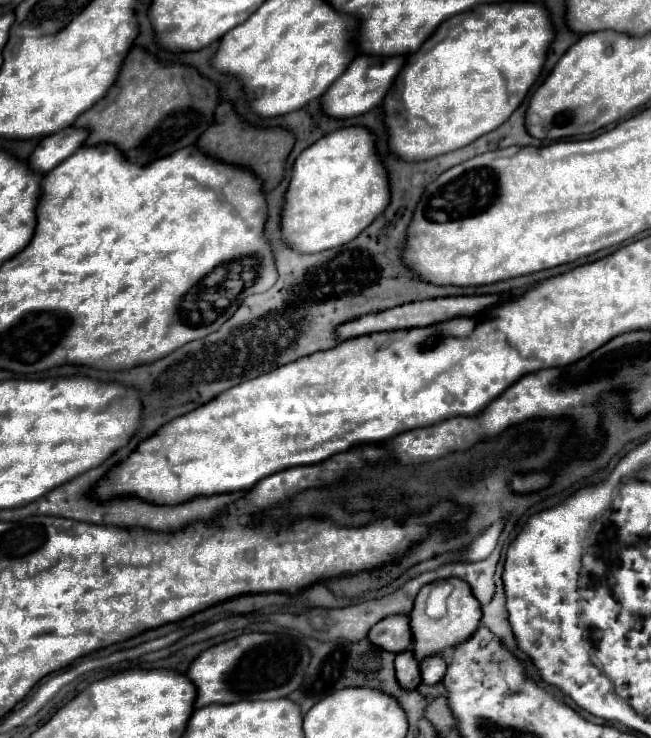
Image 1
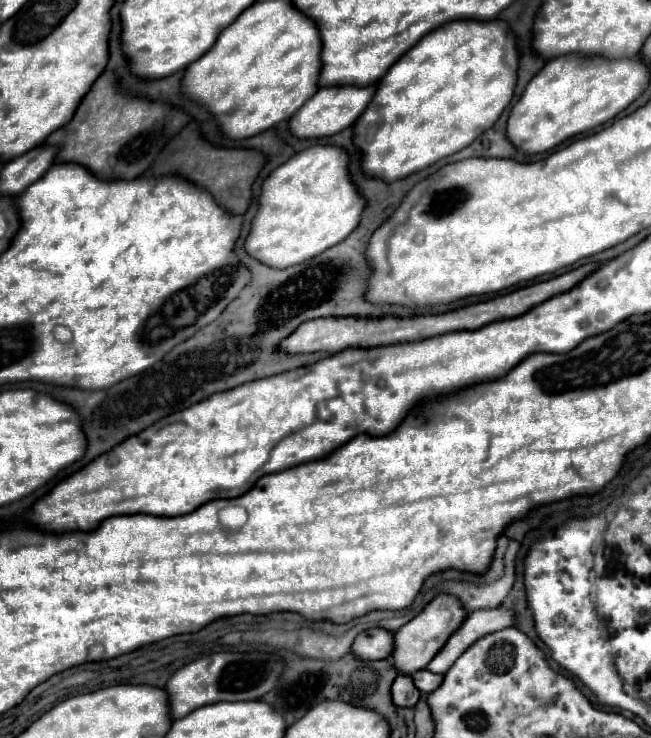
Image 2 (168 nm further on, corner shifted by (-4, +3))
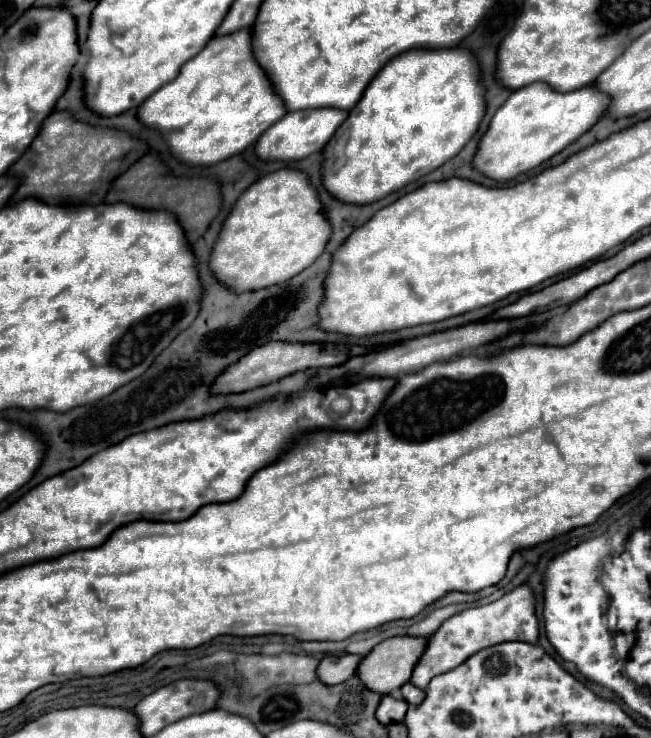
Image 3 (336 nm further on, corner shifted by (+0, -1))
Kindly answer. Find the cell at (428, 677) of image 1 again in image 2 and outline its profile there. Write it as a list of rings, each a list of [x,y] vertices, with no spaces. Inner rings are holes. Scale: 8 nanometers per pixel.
[[[426,668],[424,670],[418,670],[418,672],[414,672],[414,682],[416,682],[416,688],[420,690],[420,692],[426,692],[426,694],[430,694],[432,690],[436,690],[440,684],[442,684],[442,674],[434,674],[434,672],[428,672]]]

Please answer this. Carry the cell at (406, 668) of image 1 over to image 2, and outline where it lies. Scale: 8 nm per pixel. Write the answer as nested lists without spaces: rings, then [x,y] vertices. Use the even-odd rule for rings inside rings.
[[[396,676],[392,684],[392,700],[396,706],[408,706],[412,708],[420,698],[420,690],[414,686],[412,676]]]

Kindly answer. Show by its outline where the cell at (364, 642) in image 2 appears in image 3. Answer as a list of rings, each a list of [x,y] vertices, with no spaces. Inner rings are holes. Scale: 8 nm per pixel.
[[[344,654],[344,656],[324,656],[318,664],[318,680],[328,686],[336,686],[356,674],[356,666],[362,656]]]

